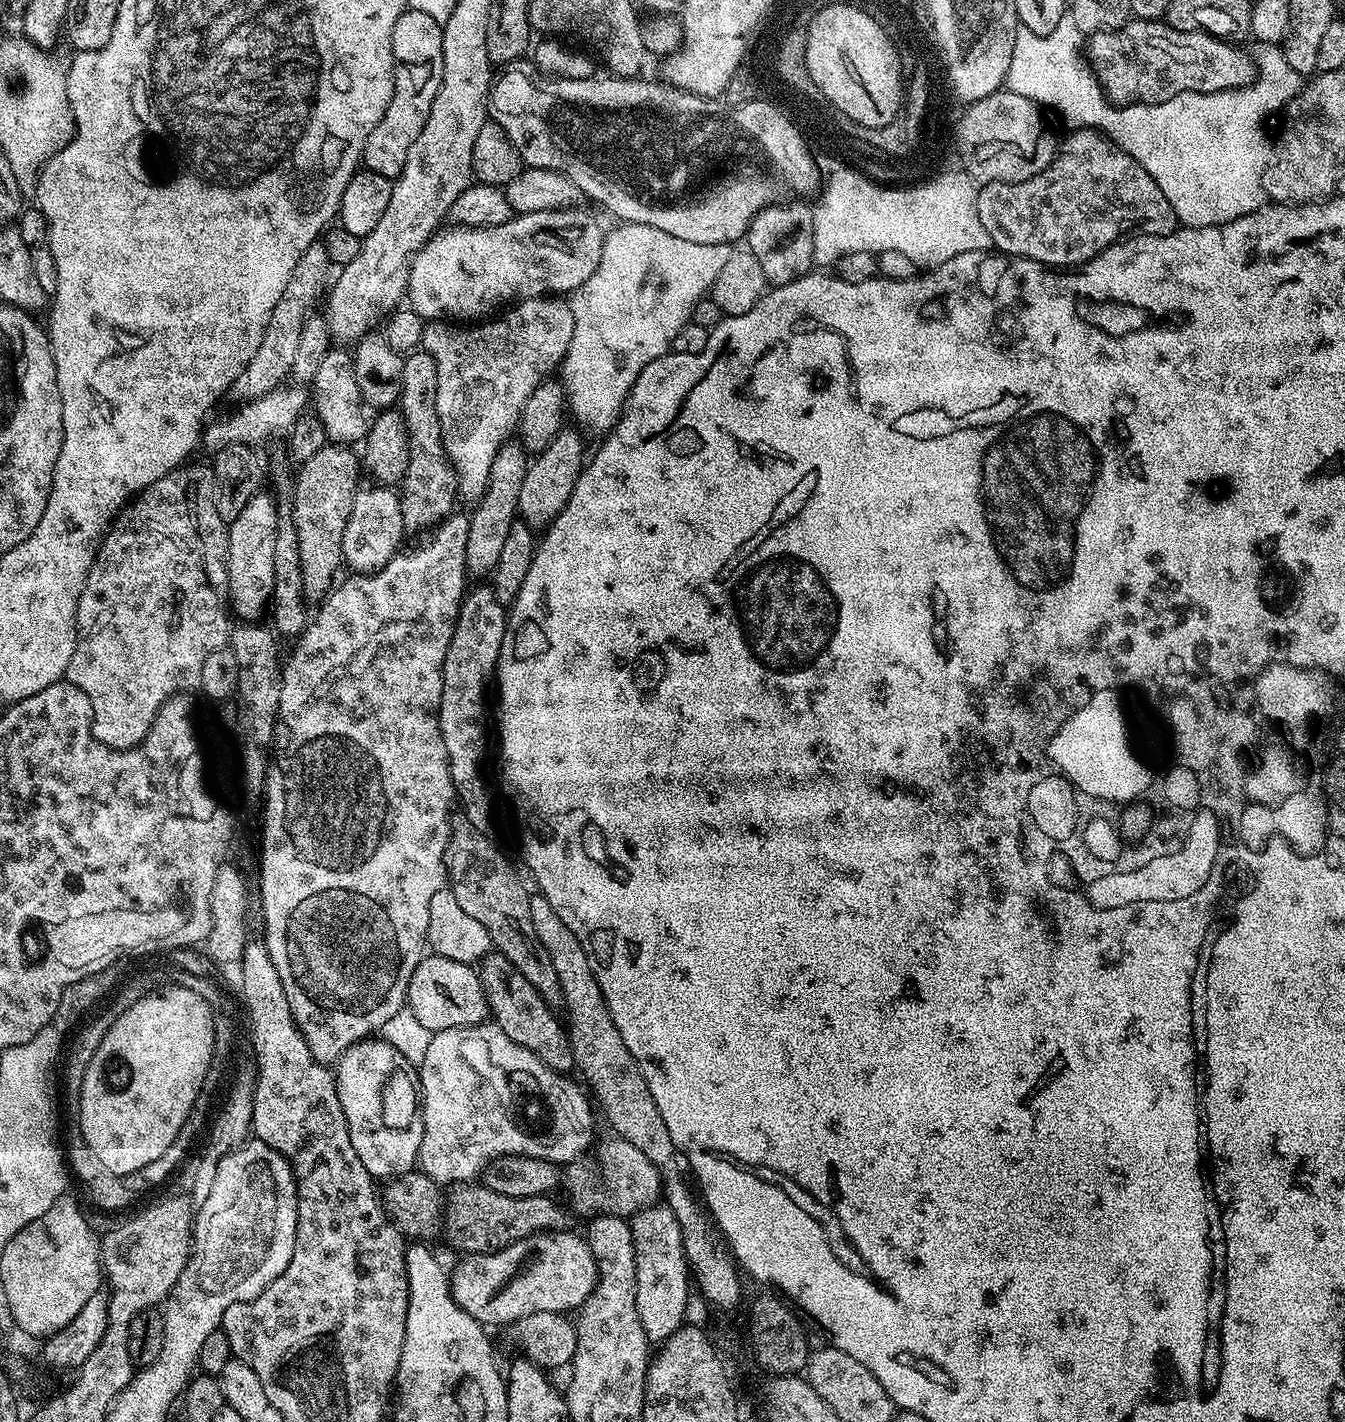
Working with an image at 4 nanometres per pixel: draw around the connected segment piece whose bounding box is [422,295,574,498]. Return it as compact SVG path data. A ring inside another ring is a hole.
M547 295L535 297L531 300L519 301L501 320L492 320L489 324L480 324L477 328L447 328L446 325L440 324L444 322L432 322L424 329L424 339L422 341L423 351L429 352L434 358L434 362L438 366L438 386L436 387L436 409L438 410L438 418L440 419L440 431L444 438L444 452L448 459L452 461L456 469L456 482L458 485L459 495L472 496L471 498L479 498L486 490L486 482L490 478L490 462L494 462L494 454L500 449L500 445L509 439L508 436L513 435L514 429L520 423L520 413L524 410L524 404L530 398L530 394L534 394L534 390L546 379L553 375L552 372L557 371L558 365L565 359L568 348L570 346L570 338L574 334L574 318L572 317L571 307L567 303L564 304L560 298L549 298Z

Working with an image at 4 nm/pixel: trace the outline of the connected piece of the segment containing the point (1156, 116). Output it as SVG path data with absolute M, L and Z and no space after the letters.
M1260 44L1254 52L1256 80L1244 88L1227 88L1225 92L1184 92L1160 104L1129 102L1117 106L1103 94L1084 100L1087 127L1108 137L1123 152L1130 154L1158 182L1158 190L1166 194L1166 202L1174 206L1181 225L1205 228L1242 218L1256 212L1266 203L1264 171L1273 159L1274 144L1268 141L1268 116L1264 112L1283 113L1292 99L1300 93L1302 74L1286 62L1281 45Z

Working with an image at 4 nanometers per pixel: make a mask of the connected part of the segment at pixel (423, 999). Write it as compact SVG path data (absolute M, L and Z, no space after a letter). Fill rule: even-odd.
M435 954L425 955L418 962L410 978L406 1007L430 1033L451 1028L474 1028L485 1023L490 1016L479 971L473 965Z

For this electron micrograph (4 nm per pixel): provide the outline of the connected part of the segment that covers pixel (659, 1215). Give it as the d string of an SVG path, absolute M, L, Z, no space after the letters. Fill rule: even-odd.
M642 1208L630 1217L636 1267L636 1305L642 1330L649 1342L663 1342L677 1332L686 1320L690 1303L690 1273L682 1246L682 1230L671 1208Z

